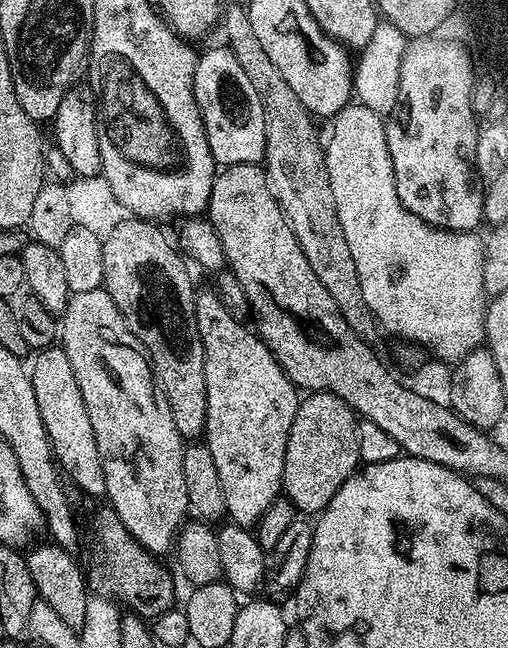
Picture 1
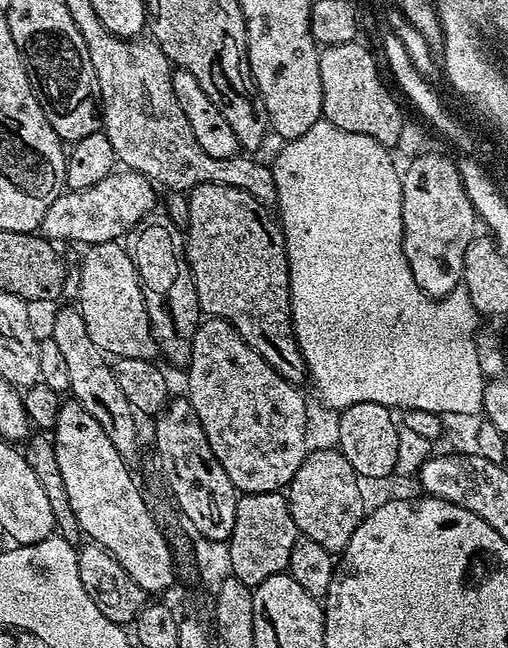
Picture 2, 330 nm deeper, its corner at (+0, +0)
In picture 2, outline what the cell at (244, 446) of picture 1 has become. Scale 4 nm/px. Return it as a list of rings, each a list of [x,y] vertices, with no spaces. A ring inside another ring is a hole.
[[[204,318],[196,327],[192,339],[186,398],[192,403],[202,430],[206,430],[206,442],[214,450],[214,458],[226,470],[226,478],[235,486],[237,493],[278,492],[287,489],[298,466],[304,461],[304,427],[308,424],[308,412],[304,409],[301,389],[294,386],[282,374],[278,374],[236,333],[227,320]]]

